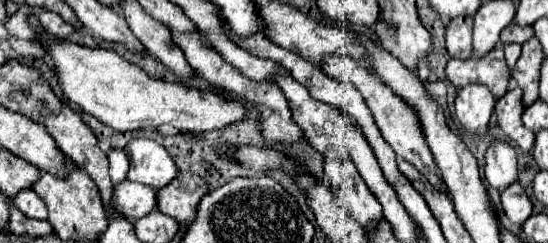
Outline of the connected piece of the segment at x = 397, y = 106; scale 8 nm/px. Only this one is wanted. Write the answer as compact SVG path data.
M328 58L324 64L324 72L338 80L352 80L356 90L362 94L366 106L370 108L382 138L396 150L396 156L402 156L406 162L412 162L434 186L444 190L444 184L438 176L438 168L434 164L430 148L426 146L426 140L422 138L422 130L418 130L418 122L414 122L414 110L410 110L410 106L406 106L400 98L394 98L394 92L382 80L362 70L362 66L358 66L352 58Z

